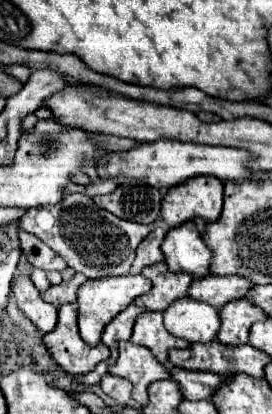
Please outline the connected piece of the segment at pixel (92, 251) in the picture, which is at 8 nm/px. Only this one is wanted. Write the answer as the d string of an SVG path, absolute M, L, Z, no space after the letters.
M67 194L53 206L29 208L19 218L19 226L21 230L35 234L45 244L49 244L49 248L61 254L75 272L81 272L87 278L95 280L105 276L129 274L139 242L153 230L155 224L121 220L111 212L97 208L97 204L93 204L93 200L85 194Z

